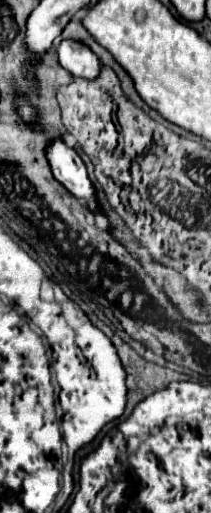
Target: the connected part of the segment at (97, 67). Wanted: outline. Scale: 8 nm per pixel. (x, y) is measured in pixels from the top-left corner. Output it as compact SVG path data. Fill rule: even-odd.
M64 40L58 46L58 60L62 68L72 72L72 76L86 80L94 80L102 70L100 58L86 44L76 40Z

